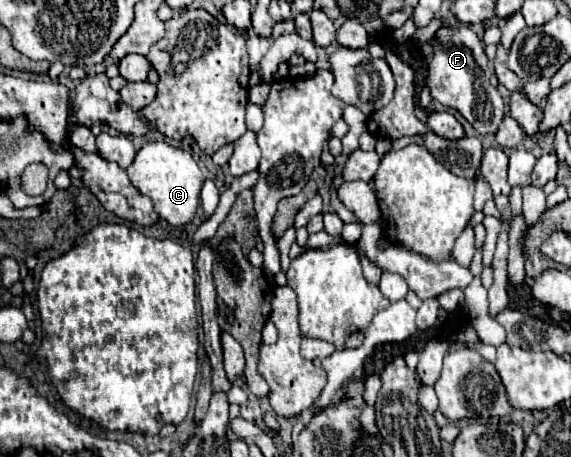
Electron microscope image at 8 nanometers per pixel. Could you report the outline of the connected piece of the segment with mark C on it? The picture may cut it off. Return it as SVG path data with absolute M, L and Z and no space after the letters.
M164 141L146 143L134 163L126 169L132 185L146 197L152 199L154 211L160 215L160 219L168 221L172 227L184 227L192 223L200 202L200 189L204 183L204 173L200 171L198 163L192 159L192 155L184 149L172 147Z

